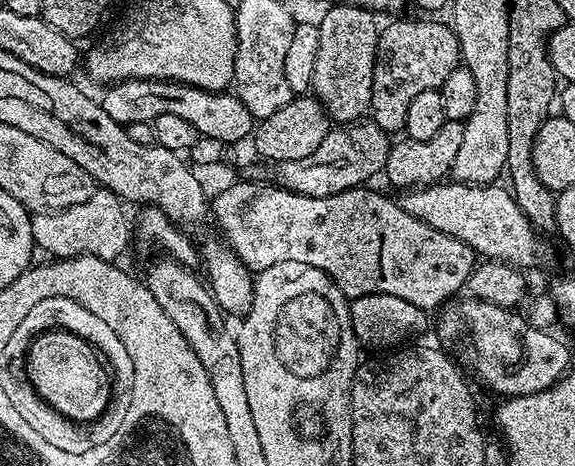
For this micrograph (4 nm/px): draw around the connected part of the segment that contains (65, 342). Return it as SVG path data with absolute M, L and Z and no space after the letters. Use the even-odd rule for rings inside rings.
M47 329L25 351L25 378L41 398L67 419L88 423L103 416L113 399L114 378L102 354L88 341L66 329ZM52 349L61 349L61 357Z

